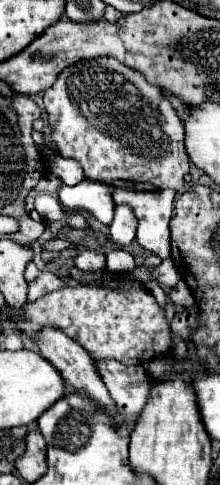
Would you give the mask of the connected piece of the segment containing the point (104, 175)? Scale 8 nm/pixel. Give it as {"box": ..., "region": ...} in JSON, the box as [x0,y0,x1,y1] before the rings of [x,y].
{"box":[44,56,188,190],"region":[[[112,56],[94,60],[80,60],[64,68],[52,88],[44,92],[44,110],[52,128],[52,140],[58,152],[66,158],[74,158],[82,164],[86,178],[102,182],[114,188],[126,190],[180,190],[184,186],[184,174],[188,174],[188,154],[184,148],[184,124],[160,86],[146,82],[146,78],[118,62]]]}

